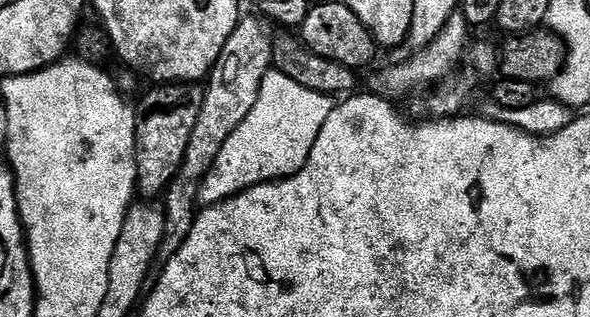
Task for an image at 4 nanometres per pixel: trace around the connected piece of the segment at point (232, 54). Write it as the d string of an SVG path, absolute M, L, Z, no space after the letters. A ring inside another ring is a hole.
M239 17L232 36L228 36L228 44L224 44L224 52L220 52L214 69L208 75L200 107L200 120L196 120L196 128L192 128L192 140L188 140L184 164L180 164L180 172L174 177L164 195L166 219L164 240L158 250L159 263L164 264L172 256L176 256L184 240L188 240L188 232L192 232L192 224L200 210L202 182L208 176L216 156L220 156L224 140L228 140L228 136L232 136L232 132L236 132L236 128L244 124L244 116L252 112L256 98L260 96L264 76L269 74L273 67L274 38L272 33L270 34L271 27L261 17L253 17Z

